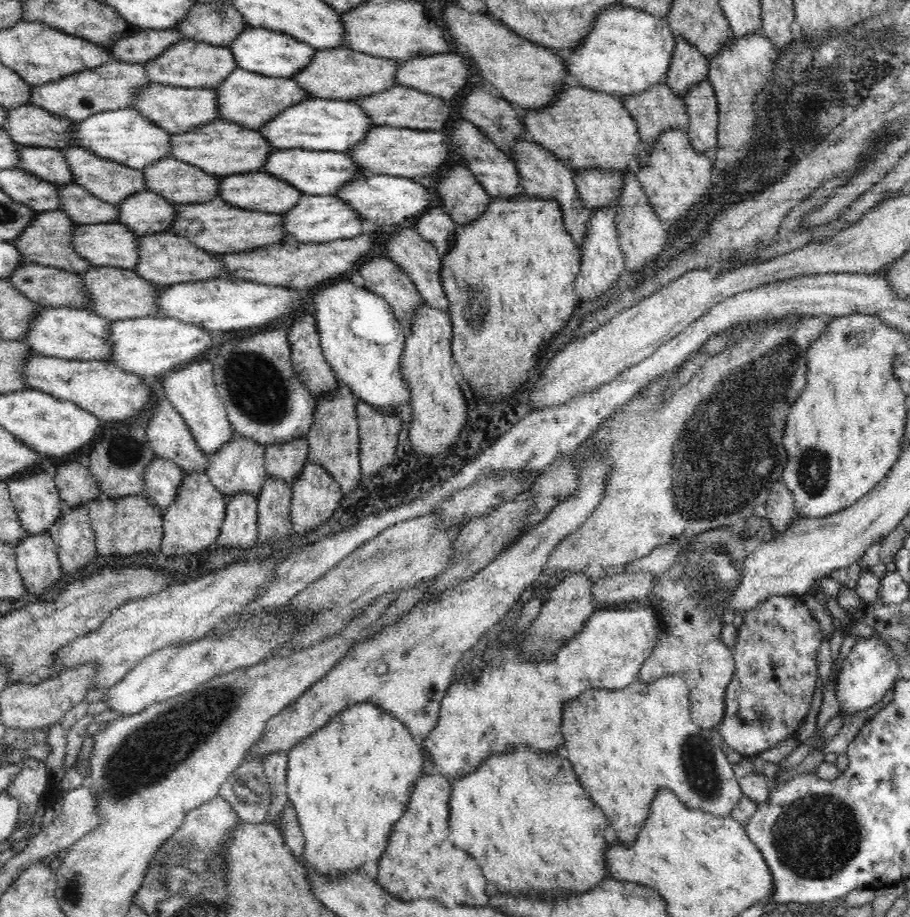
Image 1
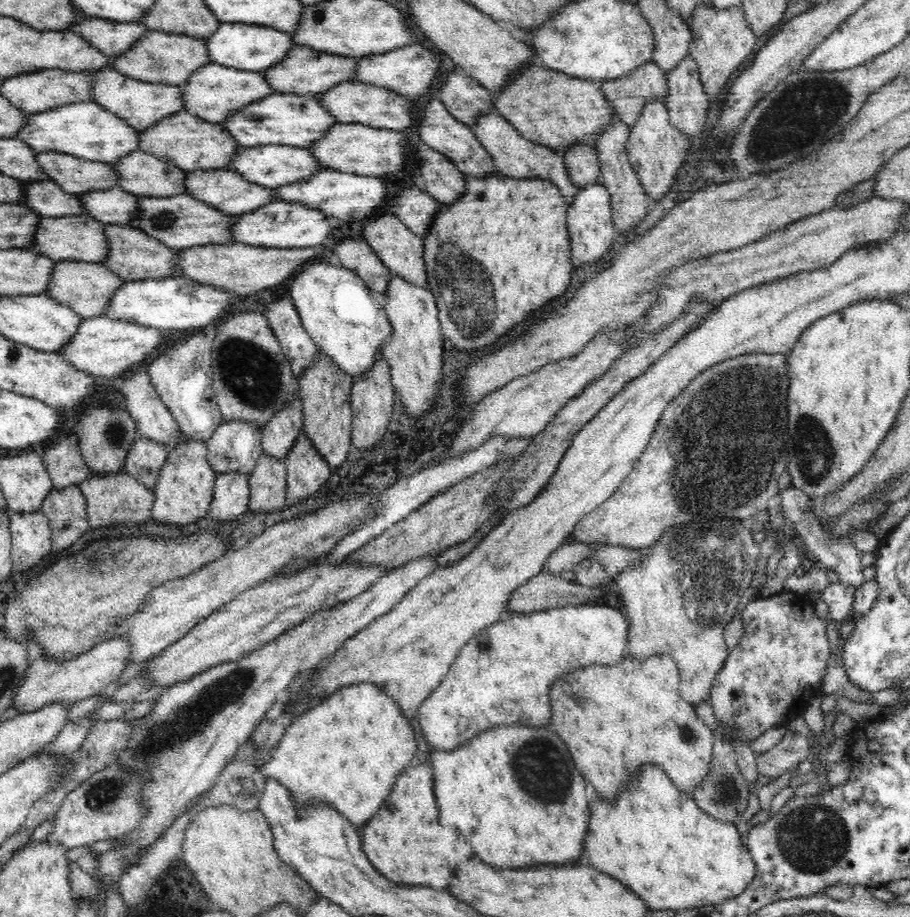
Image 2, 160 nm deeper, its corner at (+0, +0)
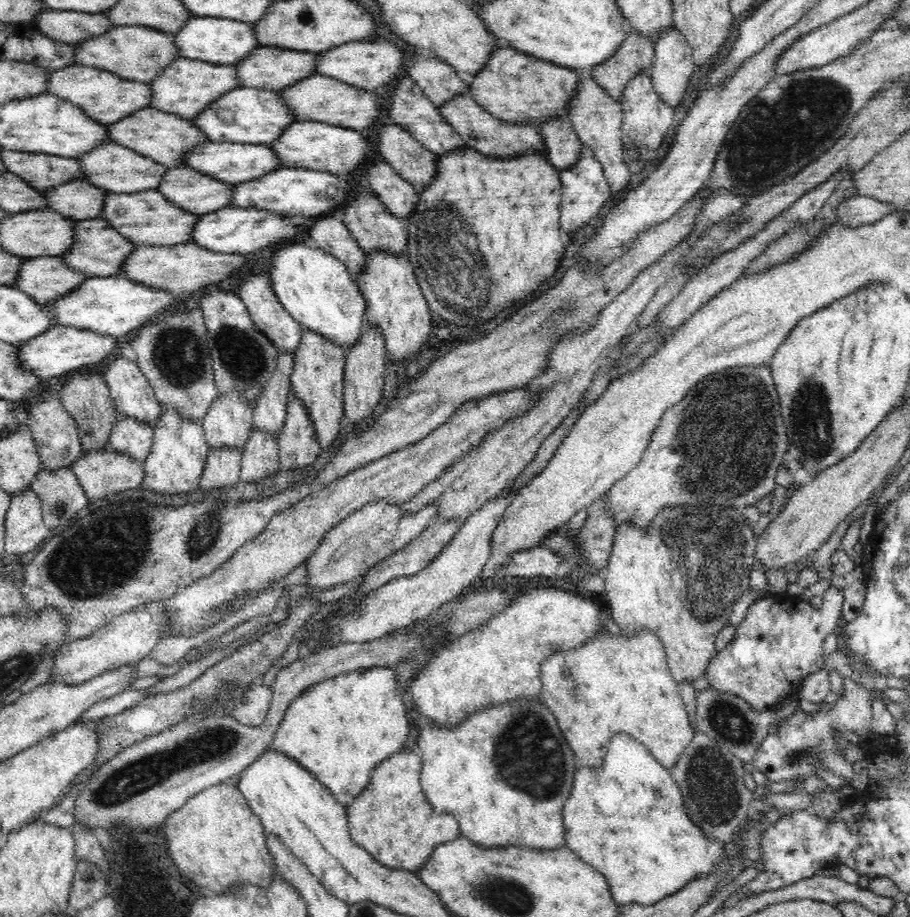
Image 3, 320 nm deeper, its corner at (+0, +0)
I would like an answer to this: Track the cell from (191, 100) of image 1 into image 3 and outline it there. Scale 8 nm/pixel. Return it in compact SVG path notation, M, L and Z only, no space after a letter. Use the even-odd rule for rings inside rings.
M76 64L48 71L49 93L75 104L84 111L84 114L100 124L111 125L117 120L131 115L135 110L150 107L151 88L148 83L126 80L98 67Z

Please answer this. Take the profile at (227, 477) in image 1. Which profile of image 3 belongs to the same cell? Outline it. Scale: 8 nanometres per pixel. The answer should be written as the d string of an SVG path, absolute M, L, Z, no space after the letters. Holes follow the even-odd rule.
M236 393L218 395L212 402L212 408L208 408L203 418L203 432L207 444L210 448L236 448L241 453L246 448L250 432L254 429L253 414L253 406Z

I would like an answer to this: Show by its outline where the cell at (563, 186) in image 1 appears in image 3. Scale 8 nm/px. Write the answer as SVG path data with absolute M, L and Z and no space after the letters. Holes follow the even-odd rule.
M470 93L454 95L450 100L439 106L439 111L447 123L451 124L452 128L461 136L461 139L464 140L467 146L477 149L482 154L506 160L506 158L516 158L518 155L536 151L542 153L548 160L542 137L536 126L500 120L492 116L487 110L484 110L484 107L481 107Z

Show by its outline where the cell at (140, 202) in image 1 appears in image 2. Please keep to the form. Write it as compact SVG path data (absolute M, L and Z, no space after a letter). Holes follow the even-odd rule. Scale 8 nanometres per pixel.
M118 186L79 194L87 215L105 225L129 225L138 212L139 198Z

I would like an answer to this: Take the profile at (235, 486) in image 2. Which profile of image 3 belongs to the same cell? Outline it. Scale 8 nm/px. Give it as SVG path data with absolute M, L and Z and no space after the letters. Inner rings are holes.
M210 448L200 475L200 488L212 490L241 481L241 456L236 448Z

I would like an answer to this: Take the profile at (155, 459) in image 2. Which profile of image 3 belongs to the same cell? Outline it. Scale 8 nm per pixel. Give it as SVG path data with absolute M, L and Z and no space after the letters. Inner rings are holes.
M123 414L116 416L115 420L110 436L110 449L120 451L143 464L148 451L152 450L153 428Z

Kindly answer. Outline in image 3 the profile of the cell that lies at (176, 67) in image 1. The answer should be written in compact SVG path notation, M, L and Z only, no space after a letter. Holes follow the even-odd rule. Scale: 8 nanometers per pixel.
M116 25L104 36L74 43L73 49L76 65L98 67L120 78L143 83L153 81L175 58L182 57L172 34L129 25Z

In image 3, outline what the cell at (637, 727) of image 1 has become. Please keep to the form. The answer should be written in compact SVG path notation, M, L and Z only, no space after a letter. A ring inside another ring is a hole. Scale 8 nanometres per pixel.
M606 627L600 629L592 638L588 640L584 646L576 648L576 650L568 650L568 652L554 651L550 656L547 656L540 667L540 678L542 681L541 695L539 696L541 702L543 702L552 711L554 717L556 717L560 730L564 733L572 752L575 754L578 765L584 765L588 767L597 767L602 764L604 755L607 751L607 744L609 738L616 733L624 733L624 735L632 735L638 742L642 743L652 755L654 755L664 768L670 770L678 760L678 757L684 752L684 749L690 741L698 736L699 732L696 727L690 727L688 722L688 711L684 704L682 695L679 691L679 684L676 682L673 673L668 668L666 653L664 646L659 638L648 631L648 628L642 627L638 629L631 637L626 637L622 633L613 634L608 631Z

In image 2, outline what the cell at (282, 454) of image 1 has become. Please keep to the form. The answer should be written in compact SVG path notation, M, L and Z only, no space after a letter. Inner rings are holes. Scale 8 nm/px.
M294 396L288 402L288 408L275 412L272 420L261 428L261 442L264 453L276 459L283 460L294 444L300 432L304 430L303 405L301 400Z

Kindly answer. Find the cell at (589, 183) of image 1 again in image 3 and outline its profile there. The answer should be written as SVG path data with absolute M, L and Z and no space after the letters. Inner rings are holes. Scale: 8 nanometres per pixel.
M563 115L548 119L538 128L548 161L556 169L570 169L578 164L578 158L586 150L573 129L573 124Z

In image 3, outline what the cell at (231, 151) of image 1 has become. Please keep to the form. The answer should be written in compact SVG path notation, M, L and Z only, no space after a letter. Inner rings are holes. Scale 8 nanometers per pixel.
M154 107L140 108L131 115L107 125L107 133L112 143L131 148L134 152L155 160L166 168L184 165L189 150L209 139L190 120L170 112L162 112Z

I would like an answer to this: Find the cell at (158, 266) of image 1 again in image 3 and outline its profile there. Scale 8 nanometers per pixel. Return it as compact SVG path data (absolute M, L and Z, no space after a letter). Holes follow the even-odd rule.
M101 216L95 219L75 221L73 245L62 259L72 270L84 272L92 277L107 277L119 275L124 259L137 245L124 238L115 228L112 228Z

